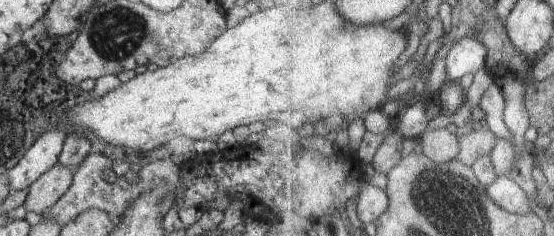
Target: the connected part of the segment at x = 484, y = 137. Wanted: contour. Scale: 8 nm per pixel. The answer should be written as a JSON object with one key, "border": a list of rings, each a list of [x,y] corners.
{"border":[[[489,127],[460,134],[462,152],[457,160],[466,163],[468,166],[473,166],[480,157],[491,155],[499,140],[498,135],[495,135],[495,132]]]}

